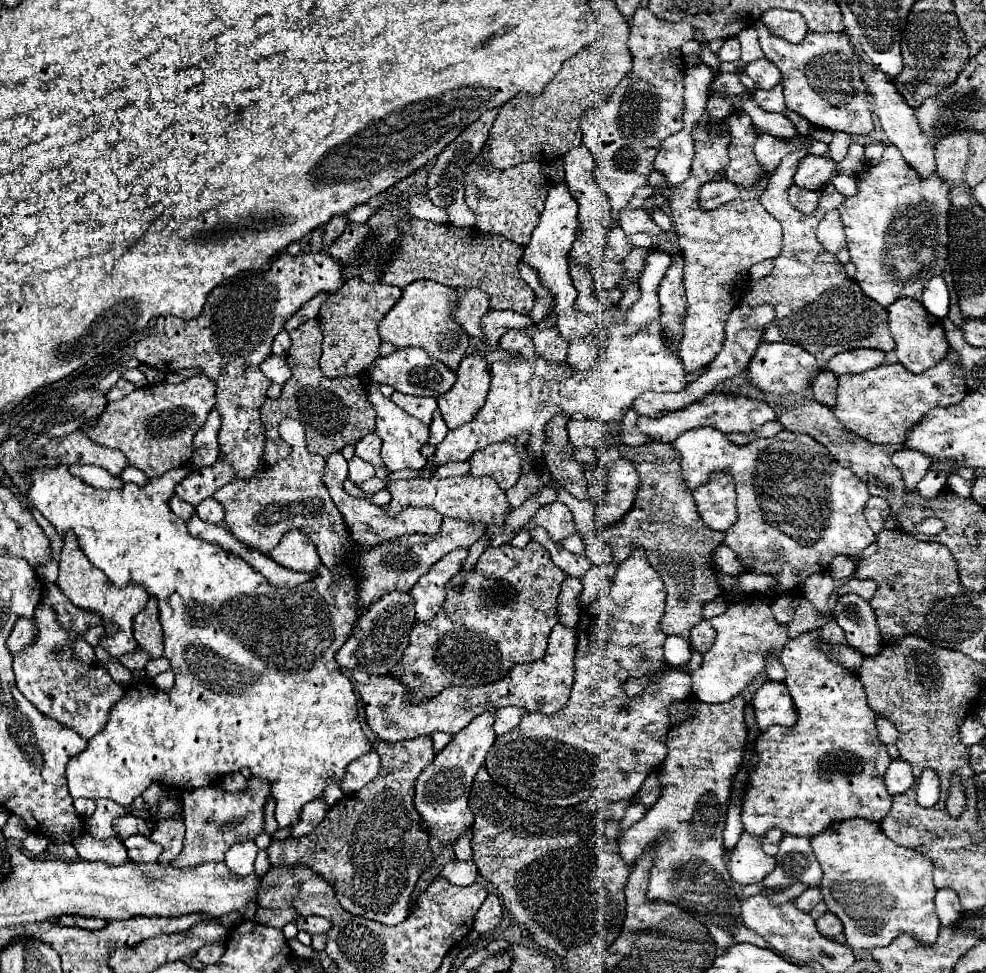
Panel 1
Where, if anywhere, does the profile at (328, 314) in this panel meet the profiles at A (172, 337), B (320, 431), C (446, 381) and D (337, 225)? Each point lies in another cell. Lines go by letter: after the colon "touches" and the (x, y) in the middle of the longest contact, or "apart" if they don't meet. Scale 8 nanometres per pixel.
A: touches (338, 288)
B: touches (321, 355)
C: touches (371, 363)
D: apart

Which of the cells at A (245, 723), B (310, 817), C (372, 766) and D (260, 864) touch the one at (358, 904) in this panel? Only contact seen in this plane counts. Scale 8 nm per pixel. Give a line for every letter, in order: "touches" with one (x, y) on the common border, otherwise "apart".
A: touches (336, 802)
B: touches (315, 826)
C: touches (372, 778)
D: touches (268, 858)

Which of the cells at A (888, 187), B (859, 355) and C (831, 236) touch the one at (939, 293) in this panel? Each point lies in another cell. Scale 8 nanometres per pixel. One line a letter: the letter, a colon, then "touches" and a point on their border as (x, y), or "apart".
A: touches (927, 284)
B: apart
C: apart

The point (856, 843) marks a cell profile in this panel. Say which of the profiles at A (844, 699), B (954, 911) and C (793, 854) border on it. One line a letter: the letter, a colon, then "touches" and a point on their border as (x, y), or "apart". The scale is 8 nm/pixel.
A: touches (846, 820)
B: touches (935, 909)
C: touches (817, 860)

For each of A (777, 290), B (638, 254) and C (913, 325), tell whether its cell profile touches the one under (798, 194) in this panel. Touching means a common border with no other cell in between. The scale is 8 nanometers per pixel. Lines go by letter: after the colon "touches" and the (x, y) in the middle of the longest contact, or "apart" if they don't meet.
A: touches (800, 210)
B: apart
C: apart

